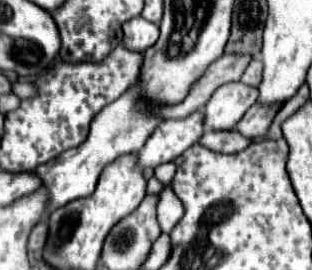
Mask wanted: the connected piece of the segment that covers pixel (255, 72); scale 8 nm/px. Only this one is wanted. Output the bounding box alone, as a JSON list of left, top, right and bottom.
[241,59,263,87]

